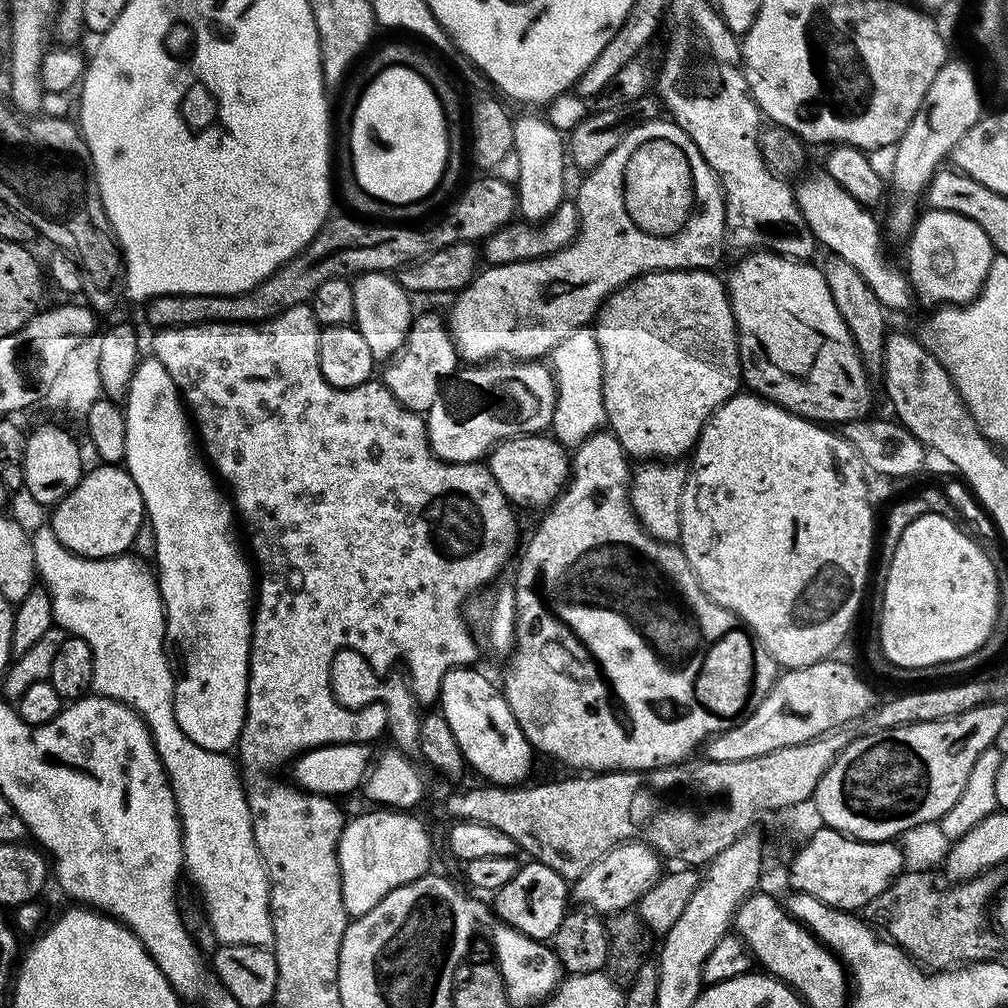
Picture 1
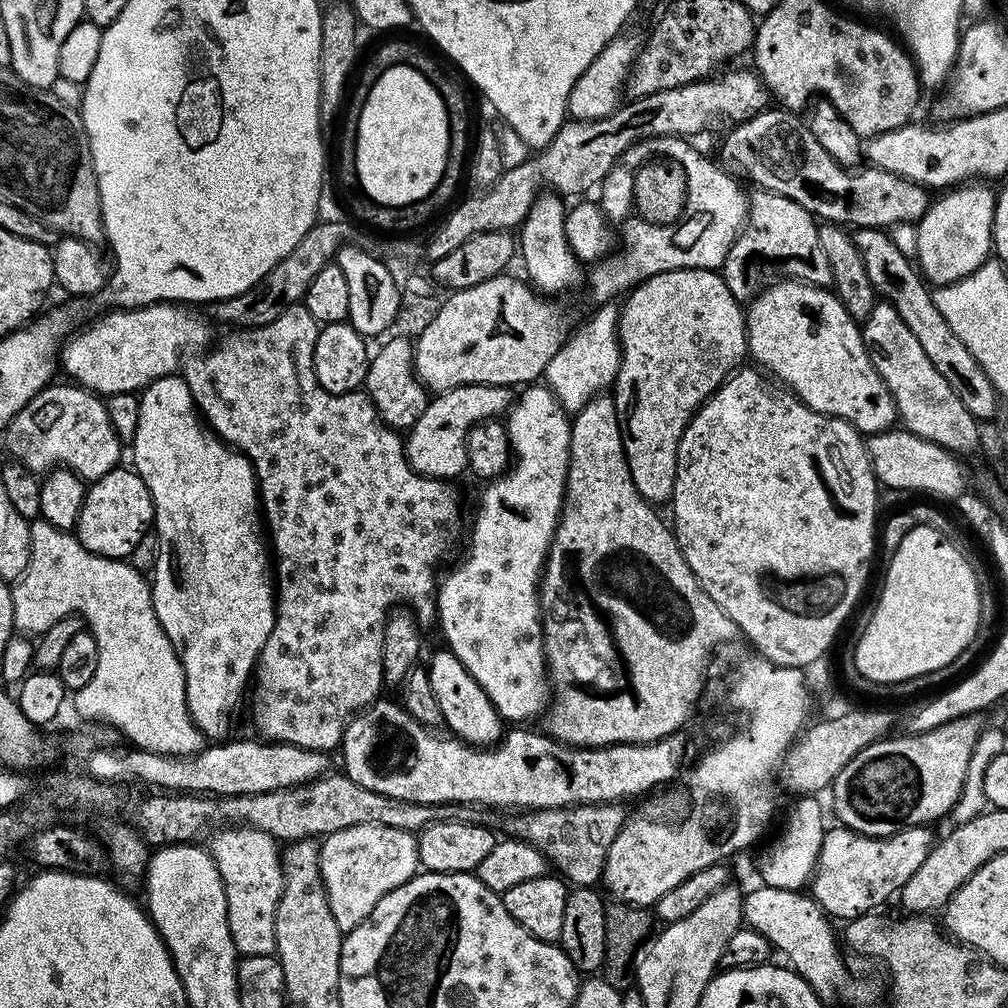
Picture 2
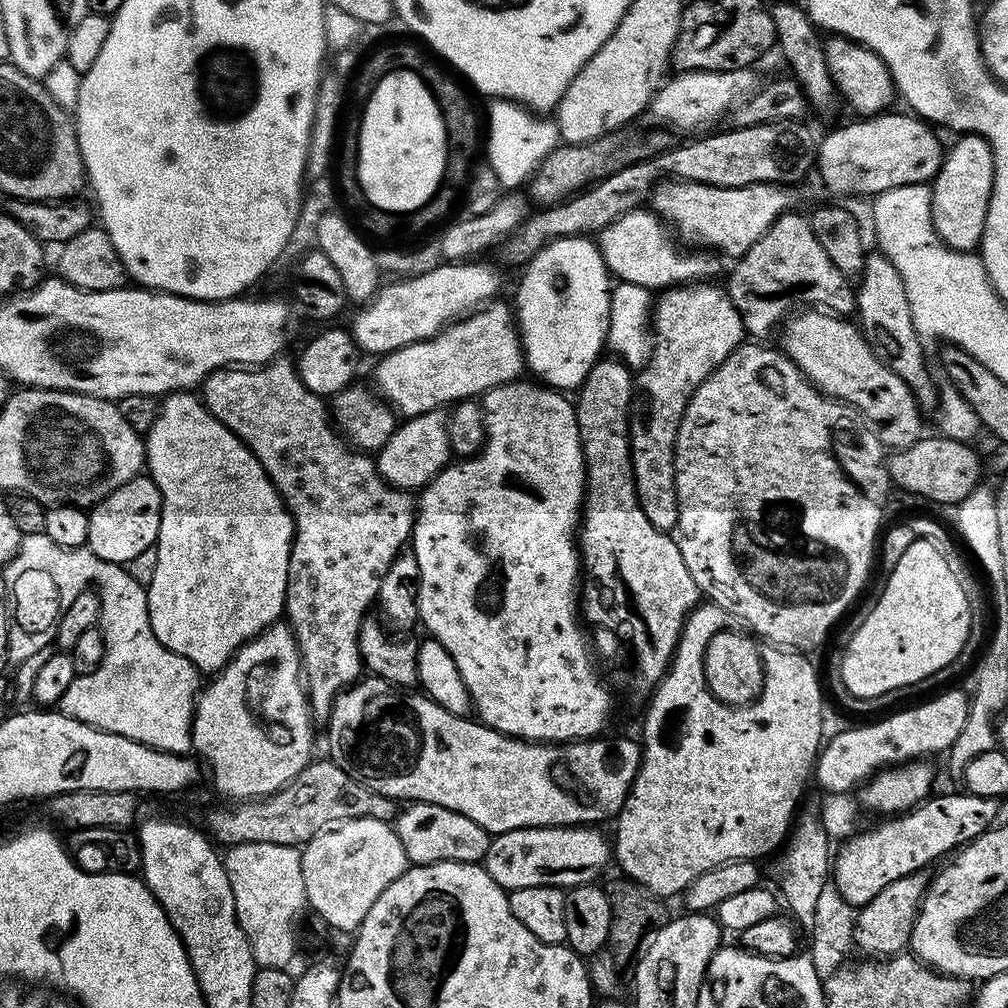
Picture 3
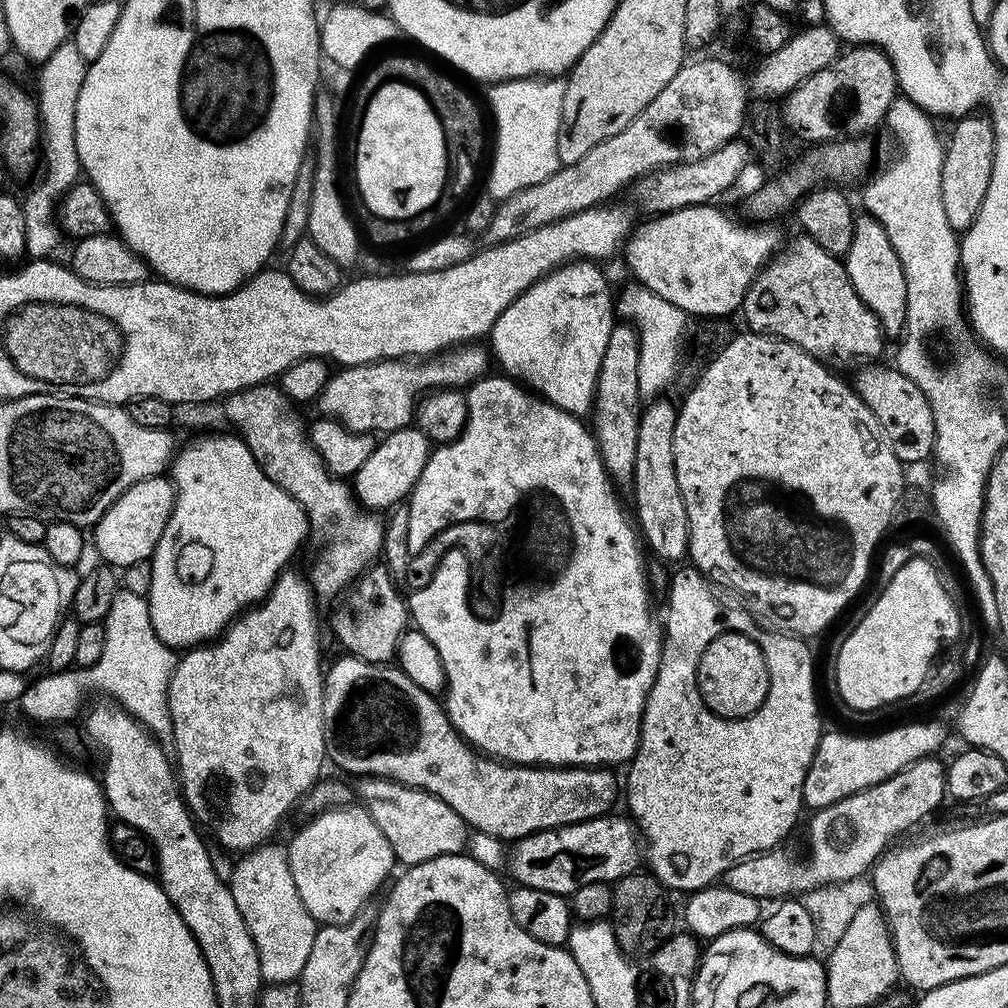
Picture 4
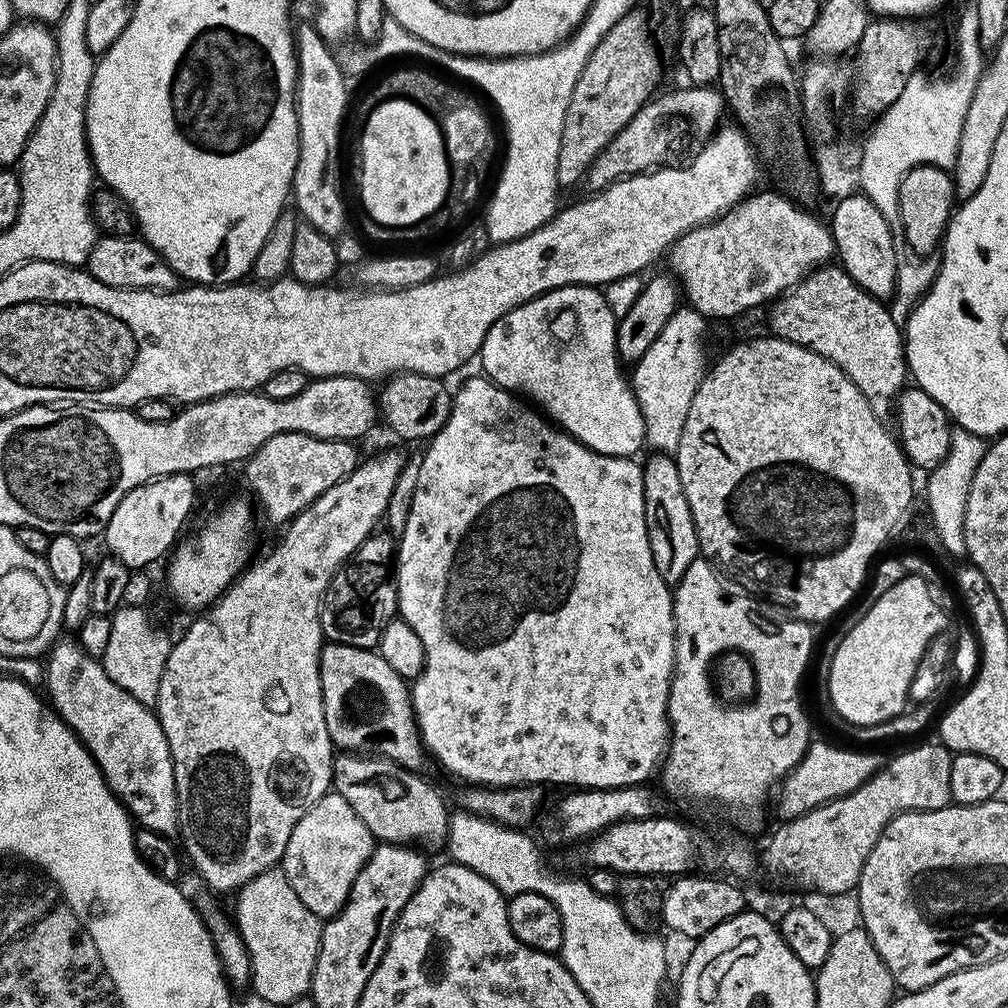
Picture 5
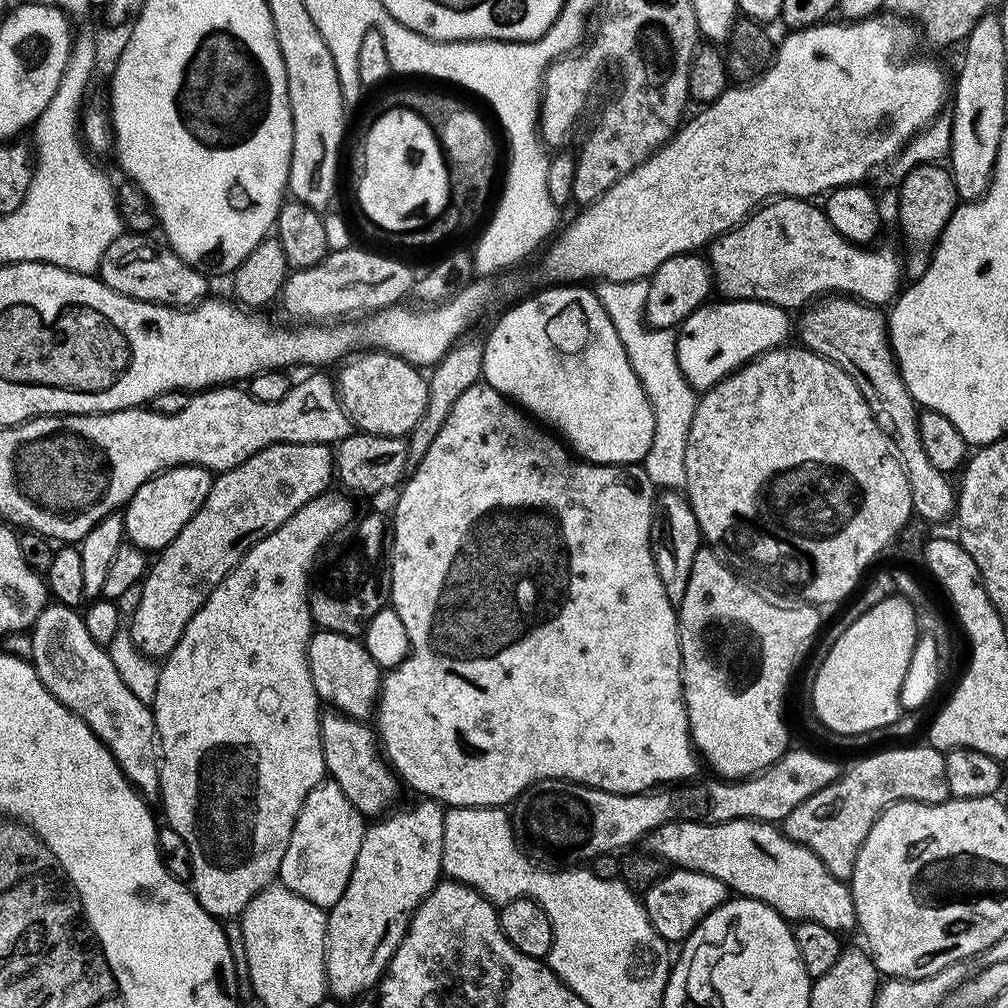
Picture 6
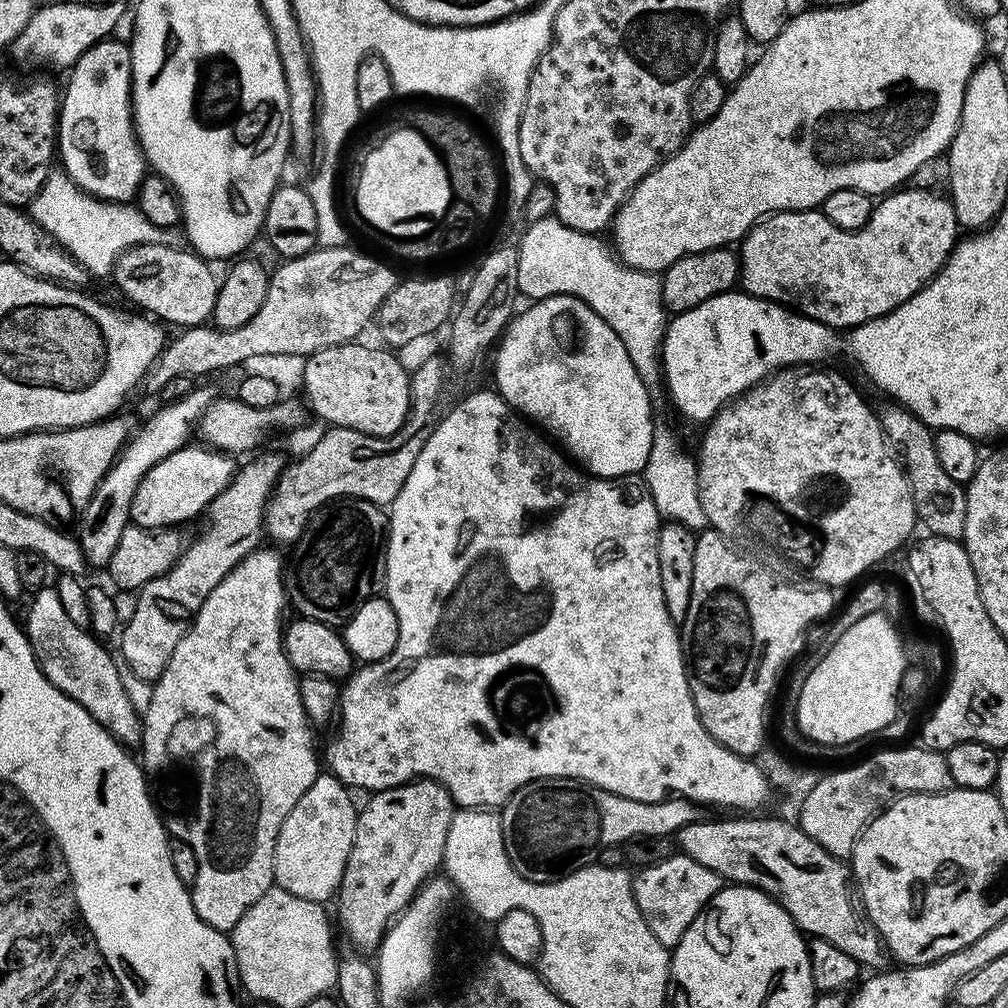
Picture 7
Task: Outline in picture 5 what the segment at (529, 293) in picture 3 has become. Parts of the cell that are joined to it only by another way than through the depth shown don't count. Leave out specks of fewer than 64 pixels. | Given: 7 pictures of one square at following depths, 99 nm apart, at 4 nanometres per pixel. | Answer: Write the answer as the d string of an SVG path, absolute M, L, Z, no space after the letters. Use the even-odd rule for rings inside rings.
M571 284L570 286L562 286L561 288L550 290L538 298L534 298L514 310L510 310L501 320L494 322L494 326L490 326L490 330L486 334L486 338L480 347L478 361L480 360L481 366L484 367L481 368L483 375L487 376L489 380L496 383L499 388L506 388L513 394L519 394L521 397L527 398L549 421L551 421L551 423L555 424L557 428L563 428L569 436L572 436L580 444L585 444L590 450L594 450L603 456L626 456L632 458L637 455L635 452L638 451L639 448L643 449L645 447L645 409L636 400L636 396L632 392L629 377L626 375L626 372L623 372L625 369L622 367L622 361L616 354L617 313L612 313L612 308L608 305L607 298L600 292L603 291L596 286Z

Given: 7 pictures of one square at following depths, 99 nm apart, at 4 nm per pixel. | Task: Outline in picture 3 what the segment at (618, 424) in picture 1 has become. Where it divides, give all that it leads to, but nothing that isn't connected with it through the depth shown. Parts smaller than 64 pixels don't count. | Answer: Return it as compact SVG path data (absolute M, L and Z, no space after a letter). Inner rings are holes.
M697 282L687 286L665 288L655 297L652 315L650 317L650 328L654 333L654 343L651 353L647 357L647 360L649 359L648 365L646 365L641 372L637 371L634 376L632 407L628 413L628 444L632 448L632 476L636 480L636 495L640 497L641 505L644 512L648 515L648 519L653 522L661 522L660 520L672 522L676 519L676 435L680 429L680 419L684 417L684 411L690 402L690 398L694 394L694 390L698 390L698 386L702 381L706 379L735 348L740 347L746 340L744 323L740 317L740 312L732 305L732 300L728 297L727 291L725 291L723 287L715 288L714 285L715 283L712 282Z

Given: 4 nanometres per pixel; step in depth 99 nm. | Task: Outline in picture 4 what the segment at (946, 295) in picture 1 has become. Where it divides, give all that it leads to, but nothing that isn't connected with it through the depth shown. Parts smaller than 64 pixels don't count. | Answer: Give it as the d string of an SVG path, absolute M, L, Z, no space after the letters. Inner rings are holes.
M984 114L961 116L953 124L956 125L952 128L952 137L947 137L942 162L942 207L946 210L948 225L963 230L972 225L986 198L996 157L996 135L991 119Z

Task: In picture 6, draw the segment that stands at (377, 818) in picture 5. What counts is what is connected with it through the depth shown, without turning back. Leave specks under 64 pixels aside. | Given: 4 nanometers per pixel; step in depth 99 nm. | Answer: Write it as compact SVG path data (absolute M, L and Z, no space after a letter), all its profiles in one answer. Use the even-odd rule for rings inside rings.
M328 710L320 718L320 741L324 771L330 777L331 783L340 787L342 794L350 798L361 816L379 818L385 815L393 807L392 799L396 796L398 777L384 759L374 739L373 729L367 723L354 720L342 712Z

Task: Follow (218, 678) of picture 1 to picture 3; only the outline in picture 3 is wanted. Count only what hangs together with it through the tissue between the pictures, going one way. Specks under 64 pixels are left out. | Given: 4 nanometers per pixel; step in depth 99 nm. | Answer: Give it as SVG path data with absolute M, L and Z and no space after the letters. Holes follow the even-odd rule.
M170 392L160 400L160 413L154 426L146 433L146 472L158 490L164 496L164 505L160 511L160 533L156 536L154 553L156 565L152 568L152 581L147 581L148 627L171 652L177 652L195 666L201 673L216 674L249 640L260 635L266 628L272 627L284 616L284 599L288 593L288 559L292 553L294 525L292 513L288 511L283 498L276 491L266 470L254 458L254 454L239 438L214 414L204 407L201 397L187 392Z

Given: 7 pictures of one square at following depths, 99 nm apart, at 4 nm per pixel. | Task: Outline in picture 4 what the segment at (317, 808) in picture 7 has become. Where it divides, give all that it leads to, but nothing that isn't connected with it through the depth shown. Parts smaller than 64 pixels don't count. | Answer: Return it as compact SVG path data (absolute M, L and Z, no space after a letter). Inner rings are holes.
M363 806L330 808L309 820L312 821L286 848L298 898L302 898L302 906L321 925L348 924L371 901L368 899L385 887L384 879L393 875L396 855L390 842L386 842L386 834L378 830L374 818Z

